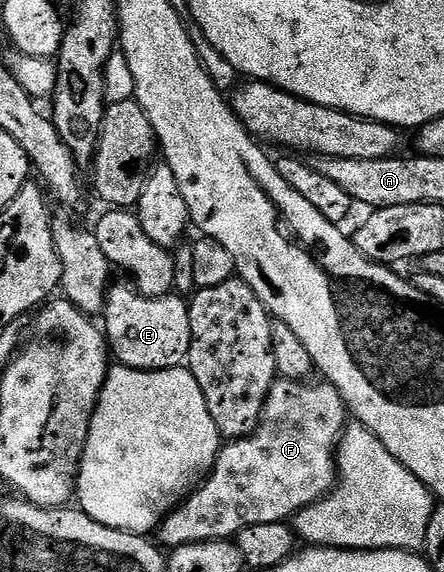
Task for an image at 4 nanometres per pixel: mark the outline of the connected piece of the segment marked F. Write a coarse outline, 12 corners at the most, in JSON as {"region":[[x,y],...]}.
{"region":[[277,379],[160,522],[161,546],[288,521],[331,491],[350,414]]}

